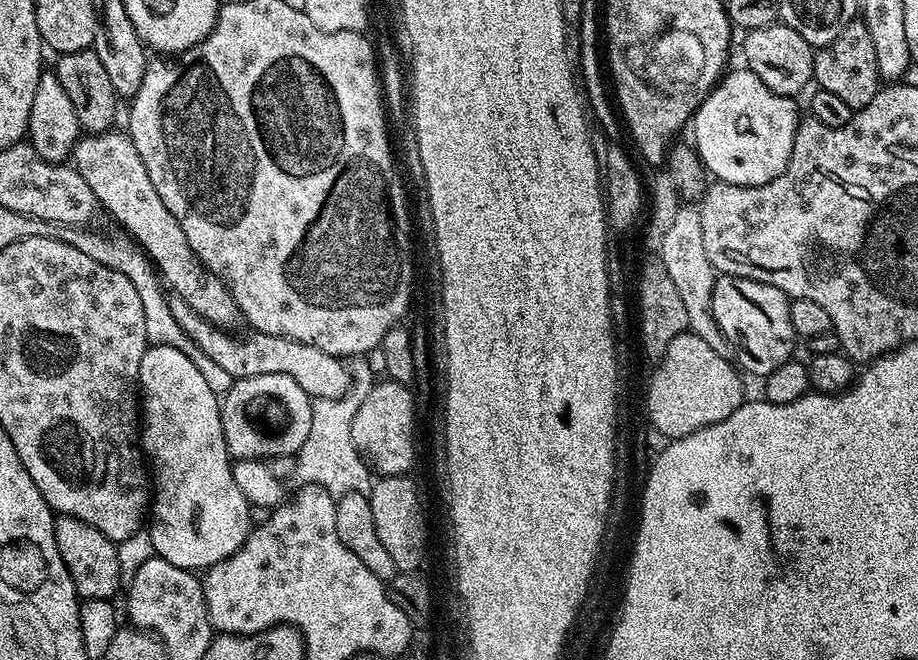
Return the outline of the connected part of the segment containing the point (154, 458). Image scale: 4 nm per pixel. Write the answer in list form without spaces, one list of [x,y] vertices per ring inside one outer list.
[[[153,344],[144,349],[138,392],[142,397],[140,446],[150,465],[150,476],[154,481],[150,516],[156,521],[147,529],[152,539],[152,551],[179,568],[212,568],[240,549],[254,524],[249,502],[234,482],[234,461],[228,455],[226,438],[222,434],[218,393],[210,390],[210,385],[206,383],[206,378],[202,378],[198,366],[194,366],[194,362],[190,362],[182,350],[161,344]]]

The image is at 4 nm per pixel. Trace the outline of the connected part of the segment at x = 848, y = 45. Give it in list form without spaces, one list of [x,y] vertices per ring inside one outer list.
[[[863,19],[850,21],[832,44],[815,49],[812,78],[819,87],[830,90],[830,94],[842,98],[842,102],[854,110],[868,105],[870,98],[880,91],[882,81],[878,74],[878,58],[874,58],[874,41],[870,39],[870,30],[866,30]]]

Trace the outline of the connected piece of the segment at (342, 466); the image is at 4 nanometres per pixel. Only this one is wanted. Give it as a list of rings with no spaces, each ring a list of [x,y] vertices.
[[[356,358],[351,361],[350,375],[352,381],[348,392],[337,400],[313,400],[314,434],[308,437],[301,451],[296,453],[297,468],[294,480],[297,485],[313,484],[322,486],[333,496],[341,496],[347,492],[371,492],[373,473],[354,446],[352,423],[354,414],[358,414],[358,406],[362,406],[362,398],[370,394],[374,377],[367,359]]]

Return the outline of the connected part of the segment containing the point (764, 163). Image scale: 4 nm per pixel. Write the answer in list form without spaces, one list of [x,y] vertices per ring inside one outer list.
[[[747,70],[729,71],[708,93],[708,97],[700,103],[694,119],[690,124],[690,132],[696,135],[694,149],[703,167],[712,172],[721,184],[737,184],[743,188],[762,186],[782,174],[790,162],[790,154],[794,146],[794,134],[798,123],[796,116],[797,101],[790,96],[774,94],[758,74]]]

